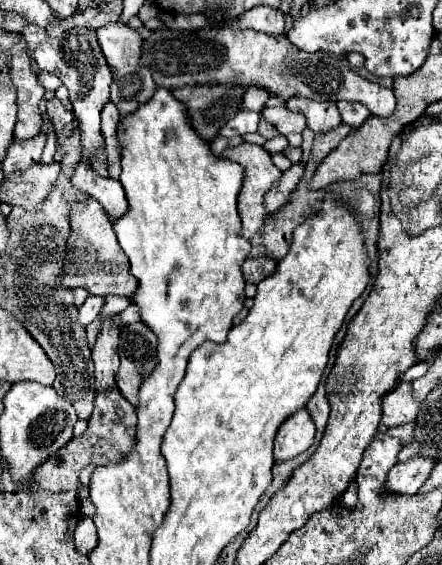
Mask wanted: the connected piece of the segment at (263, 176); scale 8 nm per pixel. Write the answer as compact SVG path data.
M244 142L244 144L236 146L236 148L224 150L222 156L232 160L232 162L238 162L238 164L242 164L246 168L244 184L242 184L242 190L240 190L240 196L238 196L238 212L240 212L240 220L242 220L242 236L252 238L262 230L262 224L264 224L264 220L268 216L266 208L264 208L264 194L282 176L282 172L272 164L270 154L258 144L246 144Z

